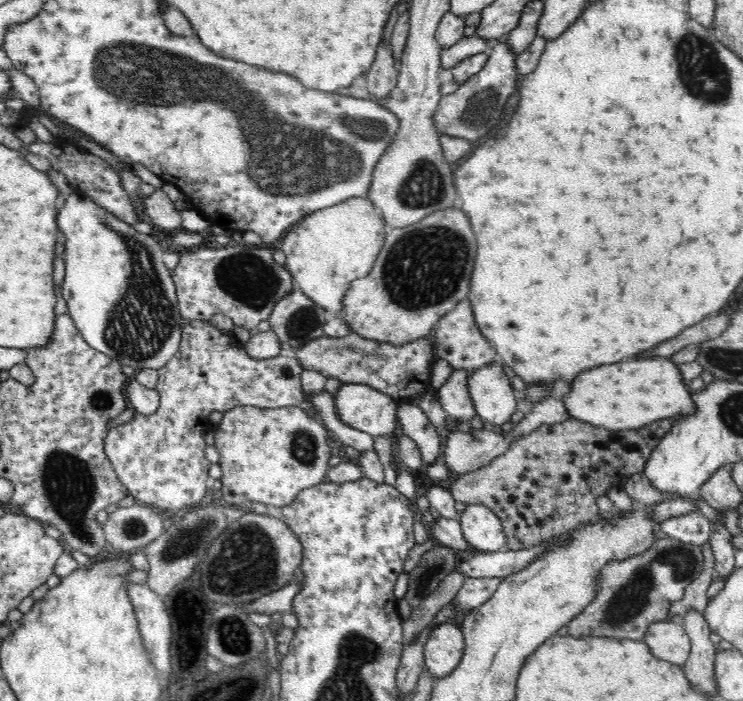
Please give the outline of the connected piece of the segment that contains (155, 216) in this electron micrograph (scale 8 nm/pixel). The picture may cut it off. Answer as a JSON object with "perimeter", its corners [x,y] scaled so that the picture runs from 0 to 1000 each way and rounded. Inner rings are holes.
{"perimeter":[[[209,271],[201,281],[188,278],[198,314],[209,327],[217,328],[217,337],[246,328],[245,310],[223,275]]]}

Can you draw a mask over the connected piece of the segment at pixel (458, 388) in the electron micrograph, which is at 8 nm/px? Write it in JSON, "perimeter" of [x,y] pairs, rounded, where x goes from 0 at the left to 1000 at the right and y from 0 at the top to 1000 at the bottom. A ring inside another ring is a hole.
{"perimeter":[[[611,525],[611,528],[607,539],[595,551],[588,563],[607,602],[631,603],[642,591],[630,559],[631,535],[620,525]]]}

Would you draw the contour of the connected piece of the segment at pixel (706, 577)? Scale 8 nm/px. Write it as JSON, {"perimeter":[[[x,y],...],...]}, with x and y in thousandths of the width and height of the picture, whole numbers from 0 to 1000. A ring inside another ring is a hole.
{"perimeter":[[[950,775],[942,779],[946,787],[945,816],[931,827],[931,832],[921,839],[918,856],[910,856],[899,867],[899,879],[914,876],[921,879],[929,869],[937,869],[948,874],[948,867],[953,864],[953,839],[965,825],[966,810],[961,805],[961,789],[958,780]]]}

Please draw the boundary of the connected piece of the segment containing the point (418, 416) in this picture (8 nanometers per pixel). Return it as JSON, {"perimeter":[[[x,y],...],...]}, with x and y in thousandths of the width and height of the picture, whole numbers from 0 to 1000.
{"perimeter":[[[544,573],[534,578],[534,598],[538,601],[540,616],[563,635],[568,658],[579,663],[595,646],[595,623],[579,602],[568,582]]]}

